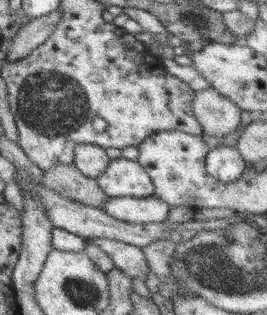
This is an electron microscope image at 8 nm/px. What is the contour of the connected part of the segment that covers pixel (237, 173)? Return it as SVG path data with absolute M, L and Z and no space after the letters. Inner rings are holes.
M220 143L209 149L205 163L207 172L224 183L233 183L247 173L246 162L235 146Z

